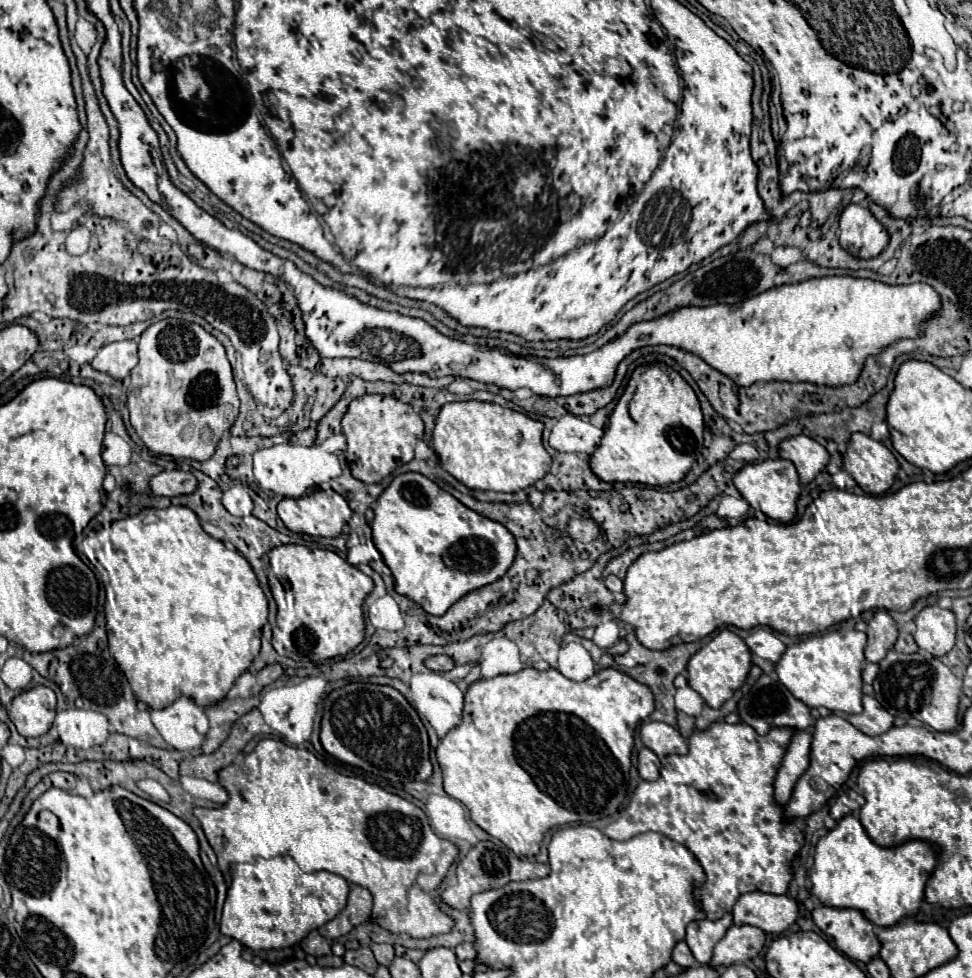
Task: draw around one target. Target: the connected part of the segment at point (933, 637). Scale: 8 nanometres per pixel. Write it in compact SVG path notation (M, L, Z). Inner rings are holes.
M926 606L914 618L916 632L914 640L918 648L940 658L952 650L956 638L956 618L952 610L942 610L938 606Z

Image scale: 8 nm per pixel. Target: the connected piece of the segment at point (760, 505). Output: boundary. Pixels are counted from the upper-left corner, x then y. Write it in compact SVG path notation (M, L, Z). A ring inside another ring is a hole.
M762 460L756 464L746 464L734 476L734 486L742 494L742 498L754 508L764 512L768 518L778 522L790 522L796 514L796 500L800 494L800 480L796 468L788 460Z

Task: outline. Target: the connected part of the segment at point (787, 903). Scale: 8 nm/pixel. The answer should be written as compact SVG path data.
M748 892L738 898L732 910L734 924L750 924L764 932L780 934L798 918L798 904L788 896Z

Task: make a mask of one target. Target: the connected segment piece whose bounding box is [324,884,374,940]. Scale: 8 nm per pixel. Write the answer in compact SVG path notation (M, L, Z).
M350 884L350 896L348 896L348 904L346 908L338 914L338 922L340 926L330 926L328 924L324 926L326 928L326 934L328 938L336 940L344 934L348 934L354 926L362 924L362 922L368 922L370 920L370 914L372 914L372 894L362 888L362 886L356 886L356 884Z

